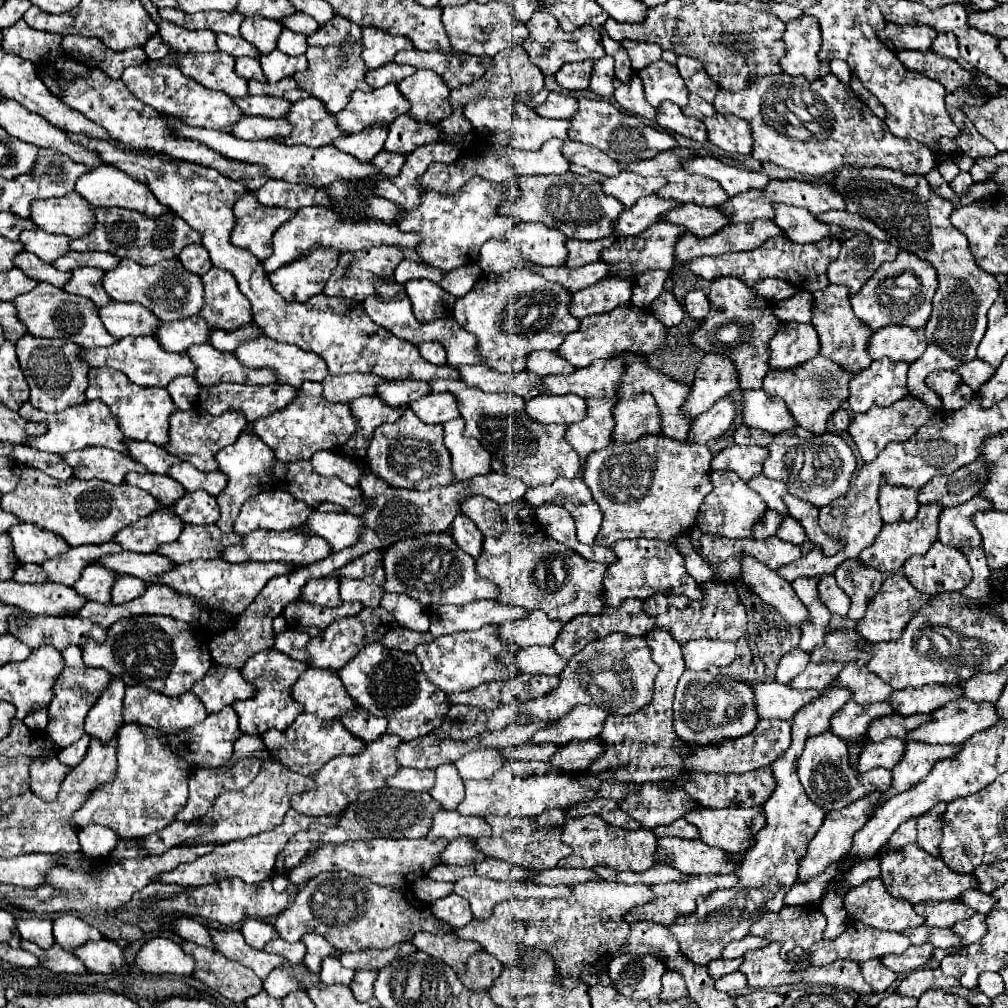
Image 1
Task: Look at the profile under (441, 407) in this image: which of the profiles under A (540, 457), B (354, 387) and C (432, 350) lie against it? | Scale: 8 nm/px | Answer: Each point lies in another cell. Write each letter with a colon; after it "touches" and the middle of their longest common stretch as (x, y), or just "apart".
A: touches (453, 397)
B: apart
C: apart

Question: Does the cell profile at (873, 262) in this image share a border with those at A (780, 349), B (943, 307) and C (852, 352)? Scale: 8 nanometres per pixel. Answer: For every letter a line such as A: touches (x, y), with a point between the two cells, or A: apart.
A: apart
B: touches (894, 243)
C: touches (842, 285)

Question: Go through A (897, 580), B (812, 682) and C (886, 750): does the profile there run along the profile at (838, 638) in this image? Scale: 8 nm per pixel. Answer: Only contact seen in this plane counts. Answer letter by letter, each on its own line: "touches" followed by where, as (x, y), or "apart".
A: touches (858, 635)
B: touches (826, 663)
C: apart

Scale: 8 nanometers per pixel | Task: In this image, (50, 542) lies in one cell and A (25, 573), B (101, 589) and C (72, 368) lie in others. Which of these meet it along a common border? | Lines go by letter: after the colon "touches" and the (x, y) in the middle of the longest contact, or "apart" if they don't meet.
A: touches (30, 562)
B: apart
C: apart

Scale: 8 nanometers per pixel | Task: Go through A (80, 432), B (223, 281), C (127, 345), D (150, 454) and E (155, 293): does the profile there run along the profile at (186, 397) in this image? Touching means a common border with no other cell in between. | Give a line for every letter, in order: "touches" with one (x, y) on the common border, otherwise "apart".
A: apart
B: apart
C: touches (177, 377)
D: apart
E: apart

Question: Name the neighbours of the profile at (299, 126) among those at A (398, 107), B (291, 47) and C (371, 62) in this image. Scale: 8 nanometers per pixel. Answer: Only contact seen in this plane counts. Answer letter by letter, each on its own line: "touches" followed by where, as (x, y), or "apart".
A: touches (336, 125)
B: apart
C: apart

